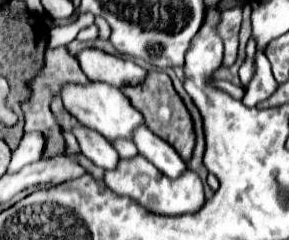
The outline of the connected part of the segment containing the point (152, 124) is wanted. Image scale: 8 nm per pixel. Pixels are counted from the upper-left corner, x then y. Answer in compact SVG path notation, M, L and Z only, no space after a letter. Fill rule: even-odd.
M149 72L149 78L145 78L145 82L141 82L141 86L129 86L123 90L123 94L131 100L131 104L143 114L147 128L151 132L155 132L159 138L163 138L165 142L169 142L179 156L189 162L193 156L193 148L195 148L195 130L193 130L193 118L189 114L189 110L185 108L181 96L175 92L171 78L165 72Z

